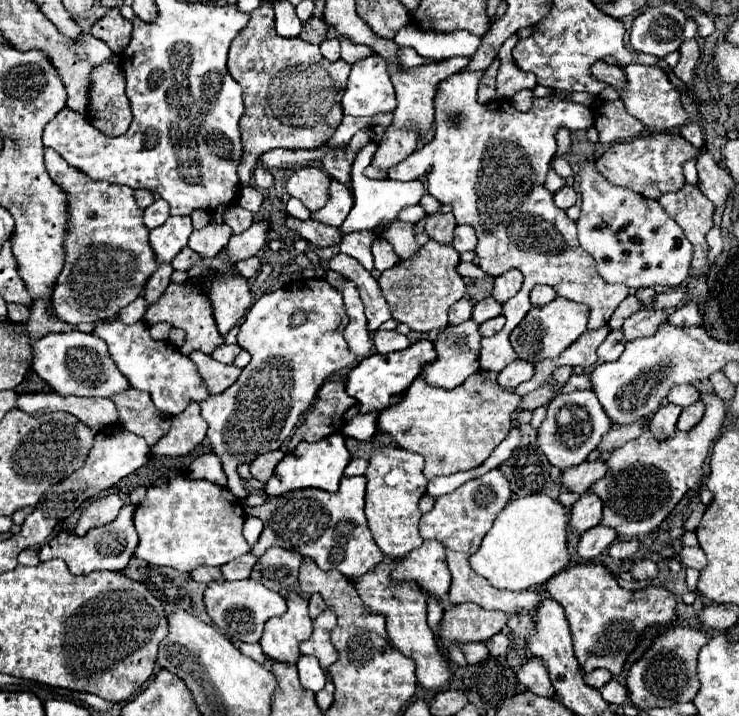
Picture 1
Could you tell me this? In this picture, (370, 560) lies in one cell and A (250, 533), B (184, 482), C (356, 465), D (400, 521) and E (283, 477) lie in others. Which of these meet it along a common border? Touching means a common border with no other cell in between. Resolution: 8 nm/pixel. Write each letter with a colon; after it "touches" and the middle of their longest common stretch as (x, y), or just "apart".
A: touches (262, 529)
B: touches (243, 510)
C: touches (354, 475)
D: touches (366, 519)
E: touches (310, 487)

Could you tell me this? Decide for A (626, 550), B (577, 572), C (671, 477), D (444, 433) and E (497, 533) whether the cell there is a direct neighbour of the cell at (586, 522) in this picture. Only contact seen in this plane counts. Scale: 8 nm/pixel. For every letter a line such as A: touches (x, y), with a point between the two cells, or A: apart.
A: apart
B: apart
C: touches (601, 501)
D: apart
E: touches (569, 519)

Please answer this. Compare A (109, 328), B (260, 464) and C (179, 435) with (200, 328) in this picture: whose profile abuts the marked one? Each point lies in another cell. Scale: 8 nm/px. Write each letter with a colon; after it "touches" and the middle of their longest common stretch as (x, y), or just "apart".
A: touches (182, 353)
B: apart
C: apart

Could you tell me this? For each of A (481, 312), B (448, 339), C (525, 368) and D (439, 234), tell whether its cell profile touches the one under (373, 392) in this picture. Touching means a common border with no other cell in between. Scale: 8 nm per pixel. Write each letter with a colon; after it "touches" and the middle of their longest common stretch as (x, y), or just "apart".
A: apart
B: touches (433, 360)
C: apart
D: apart

